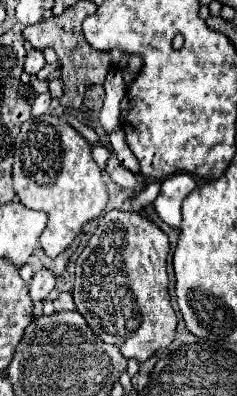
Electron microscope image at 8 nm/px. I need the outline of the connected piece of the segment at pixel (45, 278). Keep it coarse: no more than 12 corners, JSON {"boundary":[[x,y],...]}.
{"boundary":[[42,269],[30,281],[30,297],[46,299],[54,289],[52,271]]}

